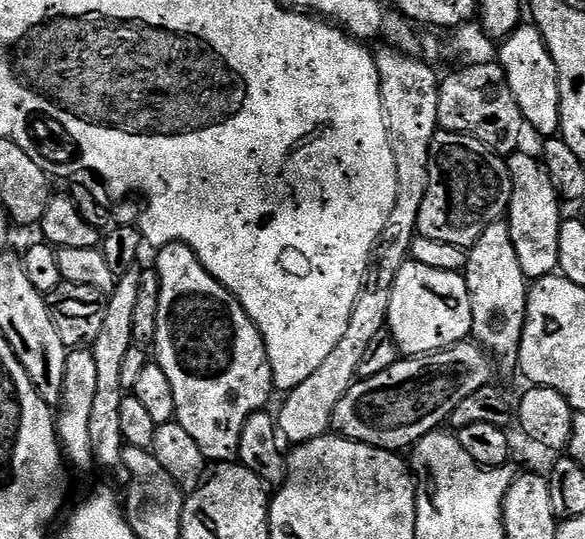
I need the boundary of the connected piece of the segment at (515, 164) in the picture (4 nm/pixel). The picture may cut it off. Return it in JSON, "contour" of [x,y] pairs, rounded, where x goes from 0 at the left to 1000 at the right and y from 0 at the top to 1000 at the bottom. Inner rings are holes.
{"contour":[[[884,280],[867,293],[868,330],[875,341],[875,367],[868,378],[865,416],[879,443],[879,466],[885,466],[885,488],[892,488],[896,512],[921,518],[945,512],[956,501],[954,440],[968,395],[957,390],[961,367],[928,304],[897,280]]]}

